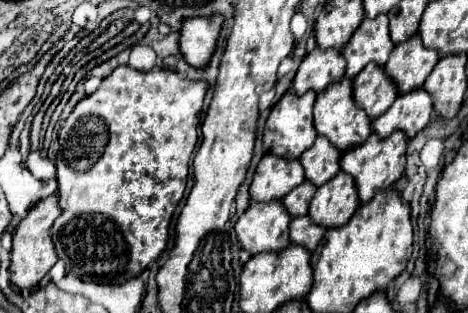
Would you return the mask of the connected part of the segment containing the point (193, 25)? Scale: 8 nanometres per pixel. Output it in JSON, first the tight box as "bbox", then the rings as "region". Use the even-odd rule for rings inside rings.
{"bbox":[181,16,223,68],"region":[[[211,16],[211,18],[189,18],[183,22],[181,30],[181,52],[185,60],[195,66],[203,68],[213,50],[215,50],[215,40],[219,36],[223,18],[221,16]]]}

